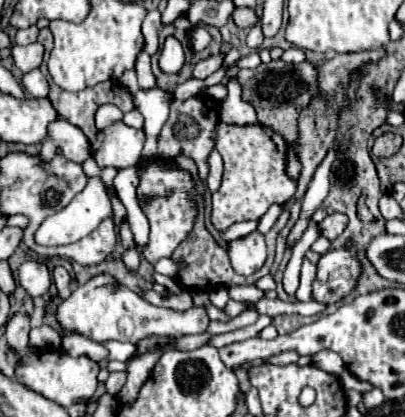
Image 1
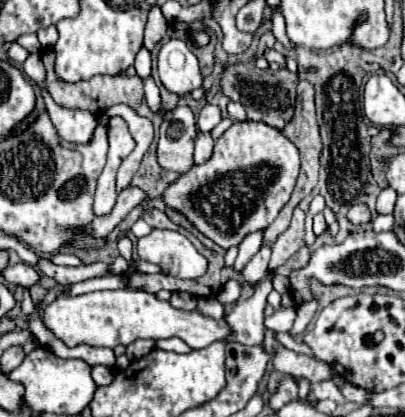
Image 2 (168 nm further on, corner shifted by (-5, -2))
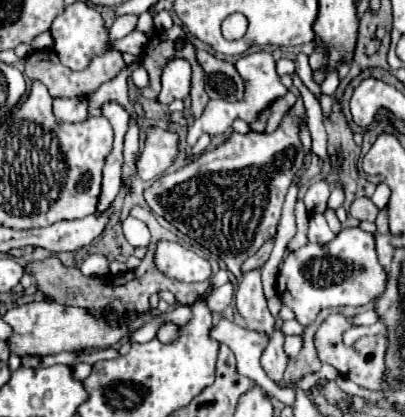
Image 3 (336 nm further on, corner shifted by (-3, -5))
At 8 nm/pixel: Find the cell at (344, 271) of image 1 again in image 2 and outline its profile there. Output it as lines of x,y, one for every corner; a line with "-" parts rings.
312,300
312,302
306,302
306,304
302,304
302,306
296,308
298,316
296,316
296,322
294,322
292,330
290,330
290,336
298,336
298,334
302,334
306,330
306,326
312,320
312,316
316,314
316,306
318,306
316,300

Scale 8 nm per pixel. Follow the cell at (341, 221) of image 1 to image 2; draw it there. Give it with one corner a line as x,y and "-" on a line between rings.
354,204
350,210
348,210
348,220
352,222
352,224
368,224
370,220
372,220
372,214
370,214
370,210
368,210
368,206
366,204

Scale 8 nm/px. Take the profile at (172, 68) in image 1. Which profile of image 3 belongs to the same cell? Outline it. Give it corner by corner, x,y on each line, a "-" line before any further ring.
168,59
162,69
162,91
160,103
172,103
174,99
186,99
190,95
192,67
186,59

